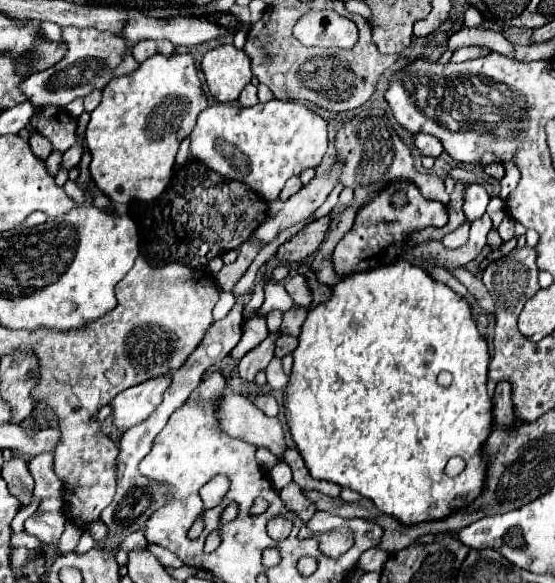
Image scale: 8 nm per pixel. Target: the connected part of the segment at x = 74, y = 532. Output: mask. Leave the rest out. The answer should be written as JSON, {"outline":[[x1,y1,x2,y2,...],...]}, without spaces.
{"outline":[[67,522,67,526,65,526,65,532,63,532,61,540,59,540,57,554,59,554,59,556,63,556,63,554,69,554,69,552,73,552,73,548,77,546,77,542,79,542,81,534,83,534,83,532,81,532,77,526,73,526,71,522]]}

